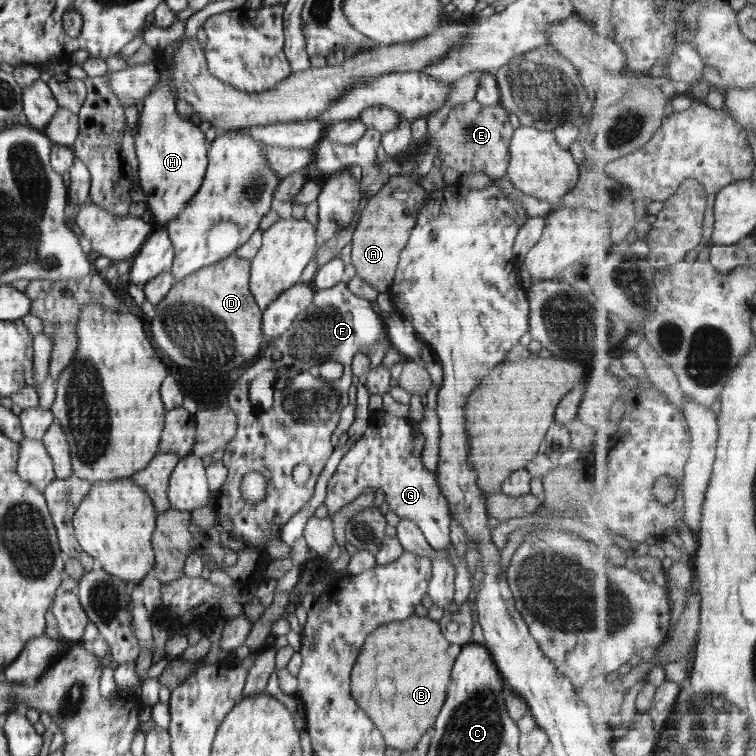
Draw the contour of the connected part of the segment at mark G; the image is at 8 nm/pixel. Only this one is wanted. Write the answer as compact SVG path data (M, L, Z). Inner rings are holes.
M387 411L370 413L366 431L342 456L336 471L326 485L325 505L329 516L333 516L345 505L357 499L366 488L382 488L386 495L389 511L394 511L400 519L413 520L428 544L435 550L447 549L450 546L451 511L448 500L438 488L434 474L428 472L421 464L422 449L425 437L416 433L410 420L392 416Z

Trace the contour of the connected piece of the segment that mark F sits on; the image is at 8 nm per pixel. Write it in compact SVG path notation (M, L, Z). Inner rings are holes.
M340 281L333 287L316 290L312 304L305 311L298 313L290 328L269 343L266 356L262 356L256 364L250 366L234 384L228 396L228 406L230 411L236 414L237 432L228 444L225 444L222 462L228 470L228 477L218 492L219 504L216 505L218 508L215 508L215 512L231 518L234 529L230 533L246 546L258 546L264 539L272 540L274 529L281 531L282 526L312 499L318 474L324 470L324 465L334 450L331 435L339 424L340 412L349 404L348 390L355 384L351 362L362 348L378 342L382 332L385 332L384 321L382 316L372 309L372 302L350 292L346 282ZM266 370L277 370L277 380L274 384L273 406L262 412L251 406L248 390L254 378ZM300 464L310 466L310 477L304 485L294 483L291 473ZM248 472L259 472L266 480L265 496L257 504L245 502L240 488L242 478Z

